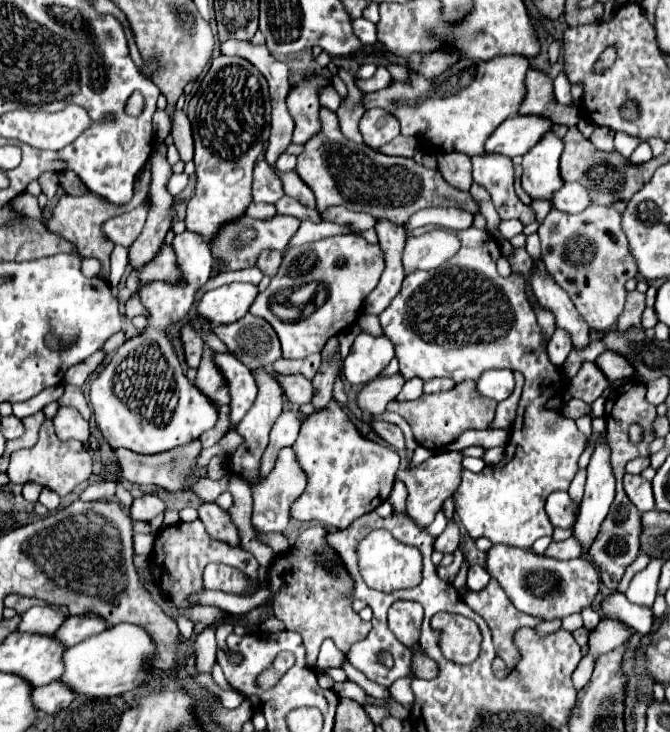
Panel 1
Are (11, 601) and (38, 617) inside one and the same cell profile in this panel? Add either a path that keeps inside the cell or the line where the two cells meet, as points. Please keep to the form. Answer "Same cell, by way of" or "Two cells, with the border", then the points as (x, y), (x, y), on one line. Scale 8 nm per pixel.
Two cells, with the border (20, 616), (24, 614), (24, 612), (27, 612), (30, 608), (36, 606), (42, 607), (51, 605)

